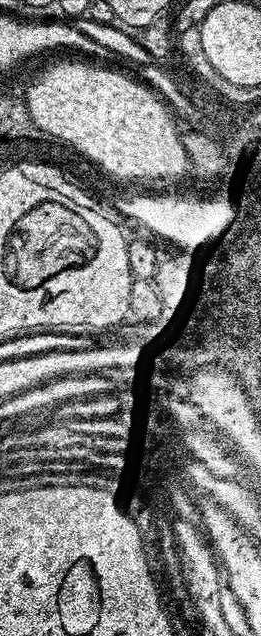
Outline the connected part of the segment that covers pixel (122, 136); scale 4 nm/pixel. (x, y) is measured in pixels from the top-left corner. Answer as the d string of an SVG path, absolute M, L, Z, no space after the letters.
M76 60L76 61L80 61L80 62L60 62L57 64L57 66L52 66L49 68L49 70L42 71L41 74L38 75L37 78L33 80L32 87L29 88L28 94L26 93L26 101L28 104L30 116L32 117L32 122L35 126L35 129L39 131L40 134L41 132L44 134L49 134L50 137L57 138L58 141L65 142L65 144L68 146L73 146L73 148L76 149L78 153L85 154L85 156L88 157L90 161L97 162L97 164L100 165L101 168L104 169L106 173L113 174L113 176L116 178L180 178L183 176L183 174L187 175L189 173L189 164L188 164L186 150L183 147L182 140L180 138L181 131L179 129L176 130L177 119L173 117L173 115L170 113L169 107L165 105L165 103L161 101L161 99L157 97L157 95L153 93L153 91L149 89L149 87L145 85L145 83L135 78L128 78L124 74L120 74L119 72L117 72L117 70L107 70L106 68L102 68L101 66L93 66L84 60Z

